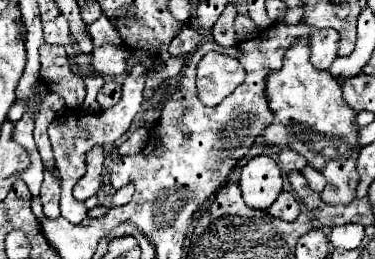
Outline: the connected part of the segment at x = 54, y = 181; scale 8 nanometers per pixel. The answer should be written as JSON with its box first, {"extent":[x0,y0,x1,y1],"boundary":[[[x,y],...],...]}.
{"extent":[39,172,59,218],"boundary":[[[45,172],[45,180],[41,186],[39,198],[43,200],[45,216],[47,218],[59,218],[59,178],[51,172]]]}

